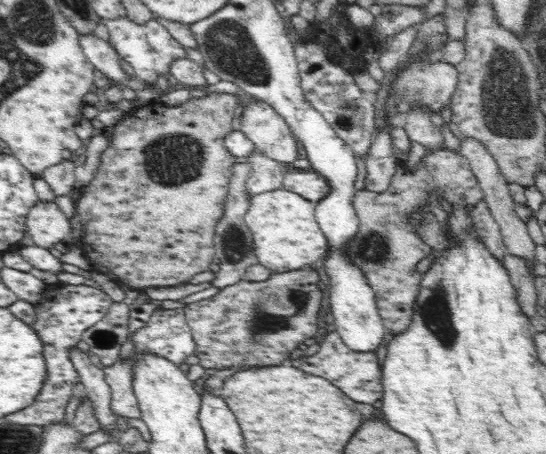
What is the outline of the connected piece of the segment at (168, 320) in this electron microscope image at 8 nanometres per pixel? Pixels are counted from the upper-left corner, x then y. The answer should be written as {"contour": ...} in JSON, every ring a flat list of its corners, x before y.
{"contour":[[158,307,146,325,132,334,132,343,134,343,133,353,153,353,184,367,186,367,184,364,186,358,197,353,196,343,193,340,183,308,164,309]]}

